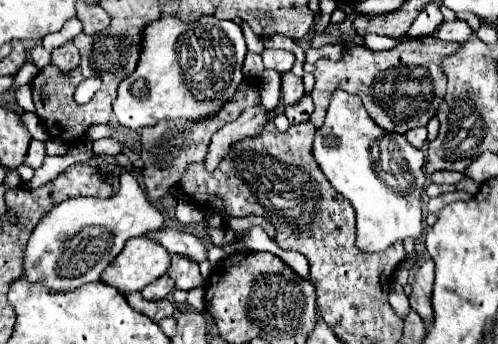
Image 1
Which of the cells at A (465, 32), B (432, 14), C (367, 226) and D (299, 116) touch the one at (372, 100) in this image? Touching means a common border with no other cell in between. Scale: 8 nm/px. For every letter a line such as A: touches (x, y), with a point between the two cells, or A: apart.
A: touches (446, 39)
B: touches (420, 36)
C: touches (363, 107)
D: touches (313, 106)

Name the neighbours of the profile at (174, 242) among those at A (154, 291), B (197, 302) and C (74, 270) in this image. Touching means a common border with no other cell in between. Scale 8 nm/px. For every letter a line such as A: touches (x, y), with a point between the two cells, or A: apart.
A: apart
B: apart
C: touches (157, 230)

